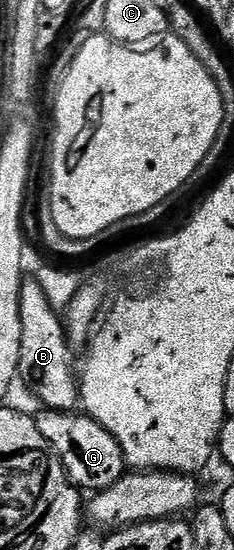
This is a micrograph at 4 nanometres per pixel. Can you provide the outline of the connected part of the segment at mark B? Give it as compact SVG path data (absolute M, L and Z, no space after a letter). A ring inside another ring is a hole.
M38 279L24 280L19 306L21 307L21 355L18 376L31 388L31 393L40 401L40 406L55 409L59 413L78 410L81 405L80 382L77 380L77 365L71 362L73 346L67 335L64 318L51 304Z

